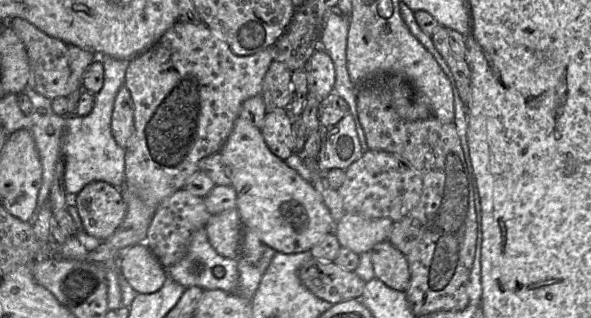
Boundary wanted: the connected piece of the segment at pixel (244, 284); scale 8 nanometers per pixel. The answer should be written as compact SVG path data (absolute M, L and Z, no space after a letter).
M264 245L264 252L257 263L250 264L238 259L239 282L236 293L249 299L253 297L275 253L274 249Z

